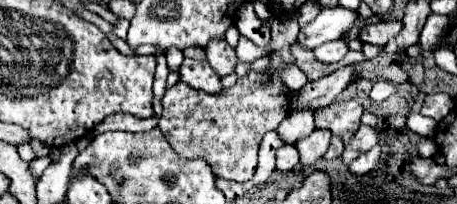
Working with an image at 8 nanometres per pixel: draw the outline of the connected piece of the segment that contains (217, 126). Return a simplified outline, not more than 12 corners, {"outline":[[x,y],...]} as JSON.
{"outline":[[271,53],[213,95],[177,81],[157,127],[215,177],[251,179],[291,111]]}

